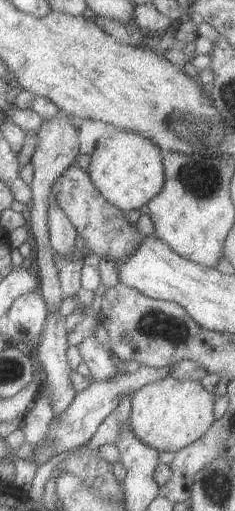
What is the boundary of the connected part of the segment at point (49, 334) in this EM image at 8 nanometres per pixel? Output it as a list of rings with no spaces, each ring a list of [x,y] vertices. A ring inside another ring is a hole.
[[[64,311],[49,313],[47,321],[45,322],[45,329],[41,332],[41,343],[34,351],[38,362],[44,369],[43,379],[45,381],[45,388],[47,389],[47,399],[50,406],[53,407],[53,415],[60,418],[66,409],[69,409],[70,403],[76,398],[78,393],[77,388],[73,385],[73,371],[70,368],[70,363],[67,357],[69,349],[69,342],[67,339],[67,331],[65,325]]]

